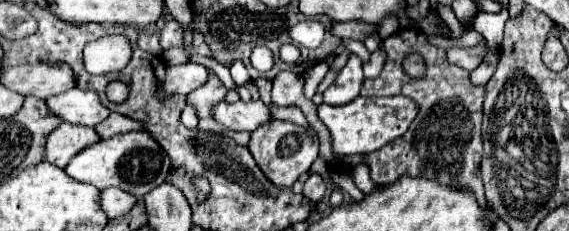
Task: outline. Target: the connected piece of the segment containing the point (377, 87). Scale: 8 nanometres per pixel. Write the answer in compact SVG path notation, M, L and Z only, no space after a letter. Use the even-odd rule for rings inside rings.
M402 29L380 43L380 49L386 51L388 59L382 73L376 79L366 79L364 89L360 91L364 97L368 95L406 95L414 97L420 105L420 113L410 125L408 133L400 137L400 141L392 141L384 145L384 149L368 153L364 163L370 167L370 177L376 185L390 185L402 175L402 167L410 177L436 179L440 185L452 189L466 189L476 195L480 209L486 207L484 187L480 181L480 123L482 123L482 97L484 87L476 87L468 79L468 71L448 63L446 51L430 45L422 31L418 29ZM410 53L420 53L426 63L426 75L414 79L404 71L404 59Z

